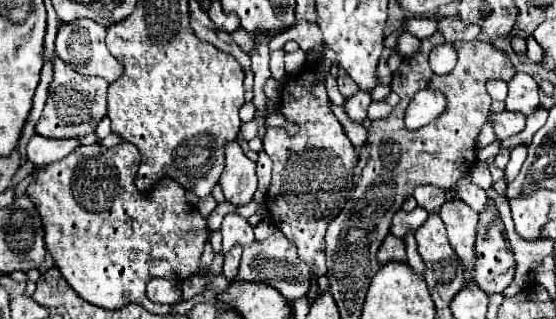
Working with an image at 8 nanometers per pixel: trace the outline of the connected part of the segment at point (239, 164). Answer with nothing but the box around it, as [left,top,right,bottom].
[219,141,257,207]

